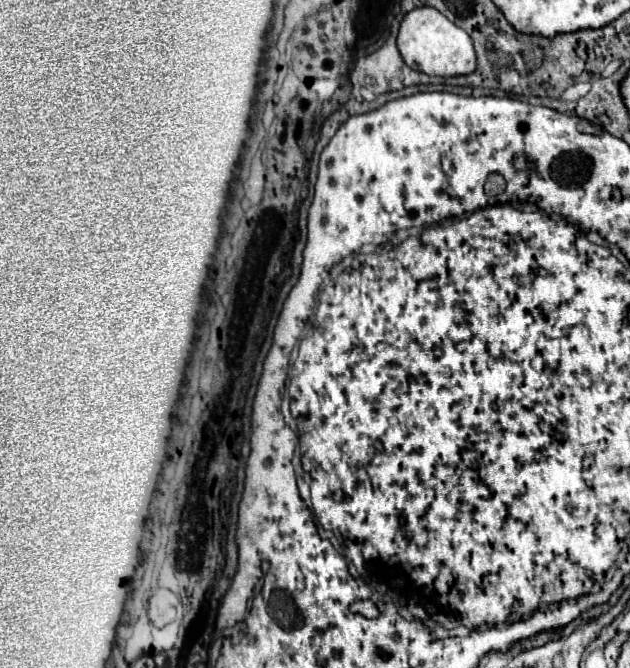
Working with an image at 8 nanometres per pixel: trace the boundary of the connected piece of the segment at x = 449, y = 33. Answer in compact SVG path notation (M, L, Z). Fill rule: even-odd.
M418 7L406 13L398 31L398 51L408 67L426 75L452 77L452 75L468 75L476 69L476 55L472 39L466 31L448 21L434 7Z

